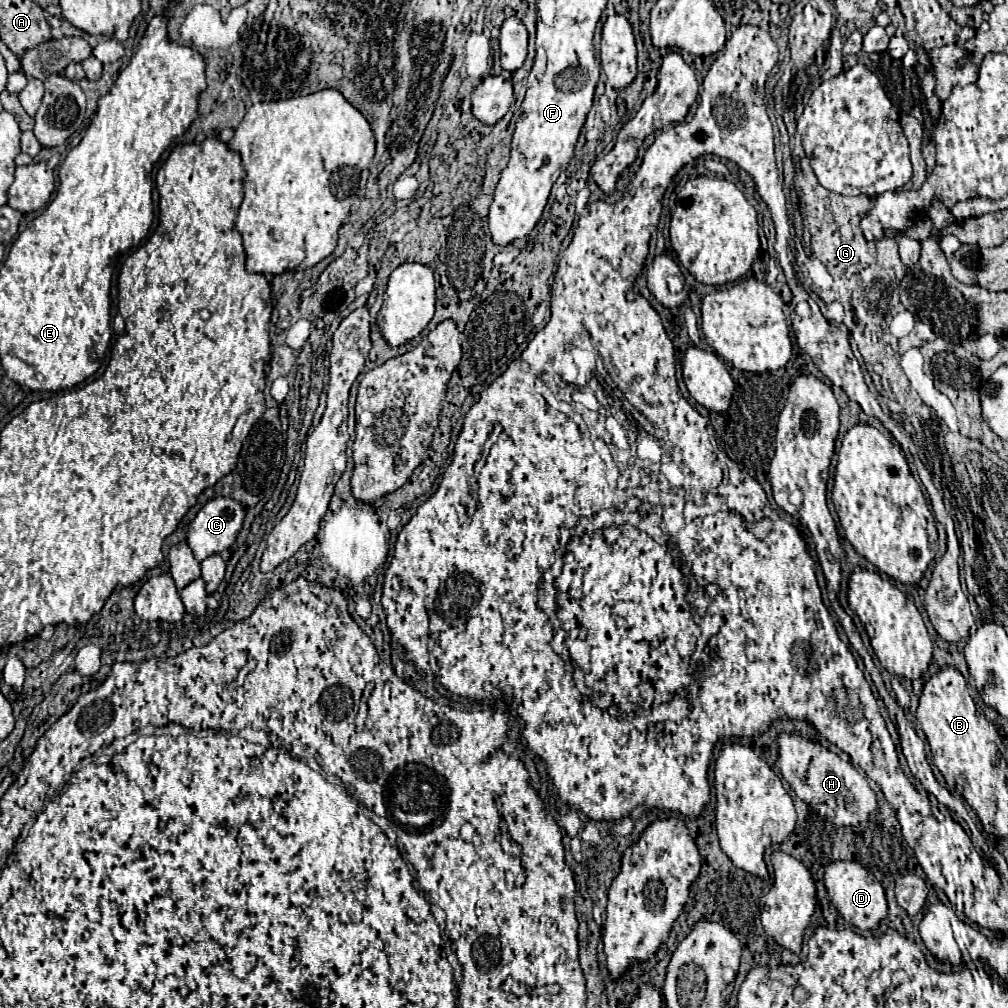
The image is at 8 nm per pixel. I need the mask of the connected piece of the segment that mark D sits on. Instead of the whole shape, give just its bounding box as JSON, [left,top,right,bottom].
[824,860,888,930]

